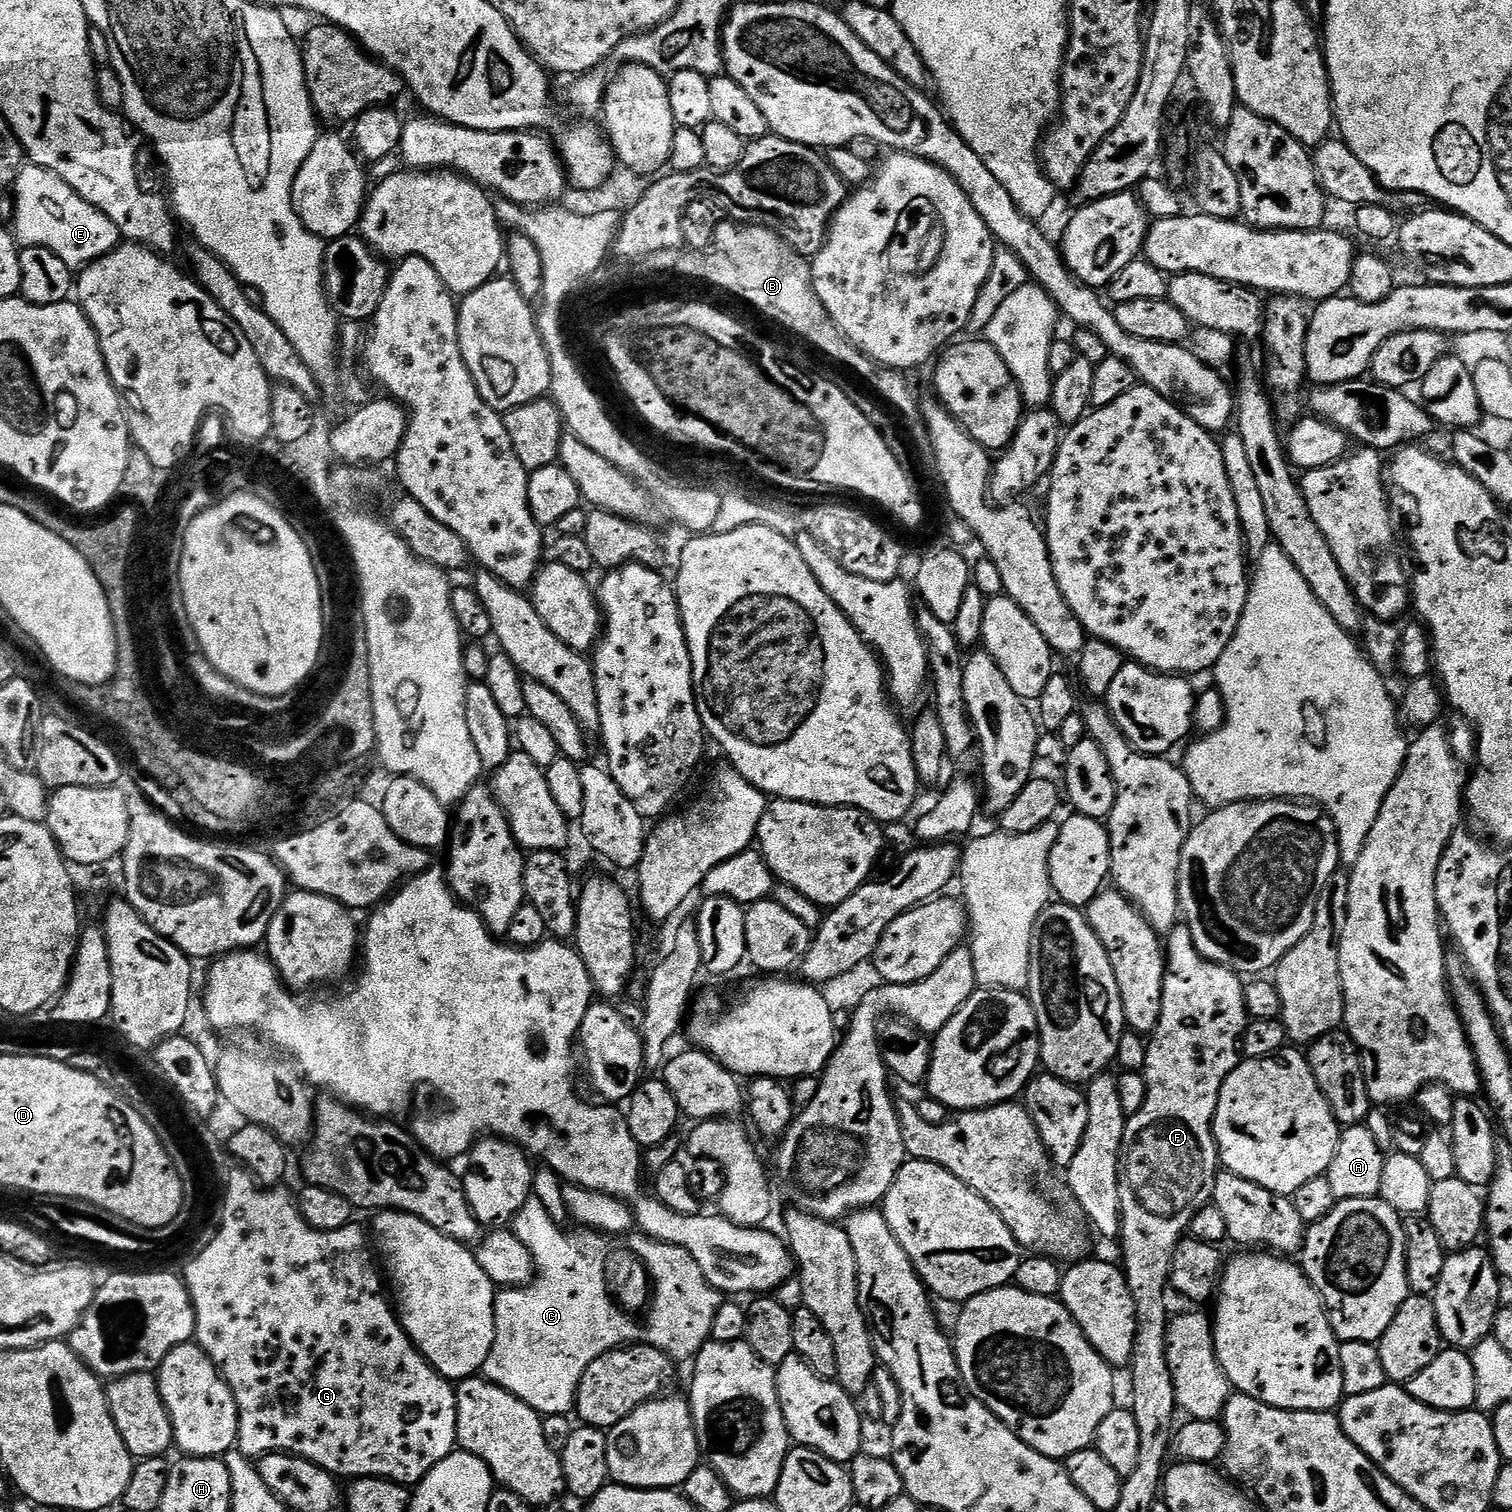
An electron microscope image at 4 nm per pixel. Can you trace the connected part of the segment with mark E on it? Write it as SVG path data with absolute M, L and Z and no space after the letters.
M35 166L21 168L20 173L16 176L15 192L14 235L16 243L20 245L21 249L45 248L58 254L58 258L62 258L62 262L66 262L69 268L80 270L99 256L112 252L116 249L117 244L121 243L122 237L118 226L114 226L114 222L110 222L110 218L106 218L106 214L102 214L102 210L90 206L90 202L86 202L86 198L82 198L73 188L66 186L66 182L62 182L62 178L58 178L50 170Z

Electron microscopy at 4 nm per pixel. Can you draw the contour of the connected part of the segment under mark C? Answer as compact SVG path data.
M531 1198L525 1202L514 1221L516 1237L530 1250L536 1275L529 1284L497 1291L494 1302L496 1333L494 1346L482 1369L483 1379L507 1388L541 1417L566 1416L576 1407L576 1391L582 1374L598 1358L616 1348L641 1339L640 1328L633 1317L617 1304L610 1291L610 1261L607 1235L593 1230L568 1233L554 1224L542 1202Z

